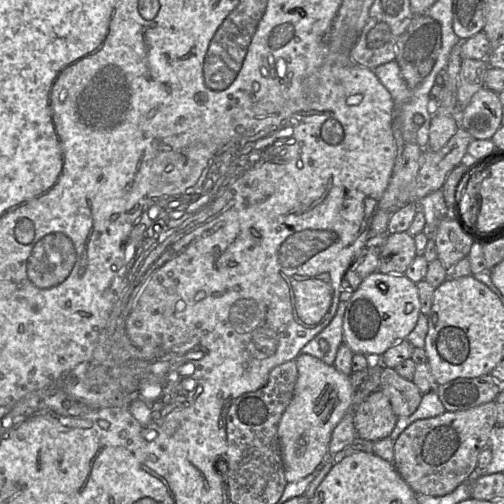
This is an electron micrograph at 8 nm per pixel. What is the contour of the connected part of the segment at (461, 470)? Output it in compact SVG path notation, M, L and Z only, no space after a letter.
M491 401L467 410L445 411L435 417L419 419L410 424L394 441L393 465L416 494L445 496L467 480L476 469L480 452L490 444L492 431L497 425L496 418L496 402Z

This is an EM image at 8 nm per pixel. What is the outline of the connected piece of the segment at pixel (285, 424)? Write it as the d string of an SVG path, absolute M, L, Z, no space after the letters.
M301 353L295 359L298 376L293 397L278 423L280 452L287 482L311 474L327 456L332 432L352 408L354 389L350 376L320 359Z

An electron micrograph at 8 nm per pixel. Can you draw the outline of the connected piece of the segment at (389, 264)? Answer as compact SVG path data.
M407 231L388 233L380 253L377 271L390 274L405 274L416 257L414 237Z

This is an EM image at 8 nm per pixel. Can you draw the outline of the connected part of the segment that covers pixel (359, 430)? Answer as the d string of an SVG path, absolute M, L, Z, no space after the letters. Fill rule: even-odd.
M377 389L355 407L353 423L357 438L371 442L388 438L397 418L389 398L381 389Z

